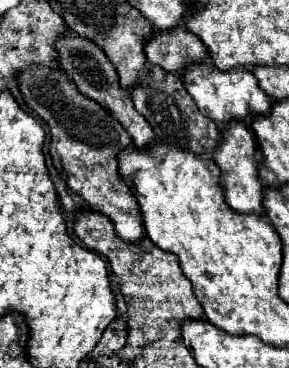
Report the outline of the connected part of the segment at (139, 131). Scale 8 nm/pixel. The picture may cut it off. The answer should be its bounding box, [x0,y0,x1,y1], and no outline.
[56,33,154,149]

